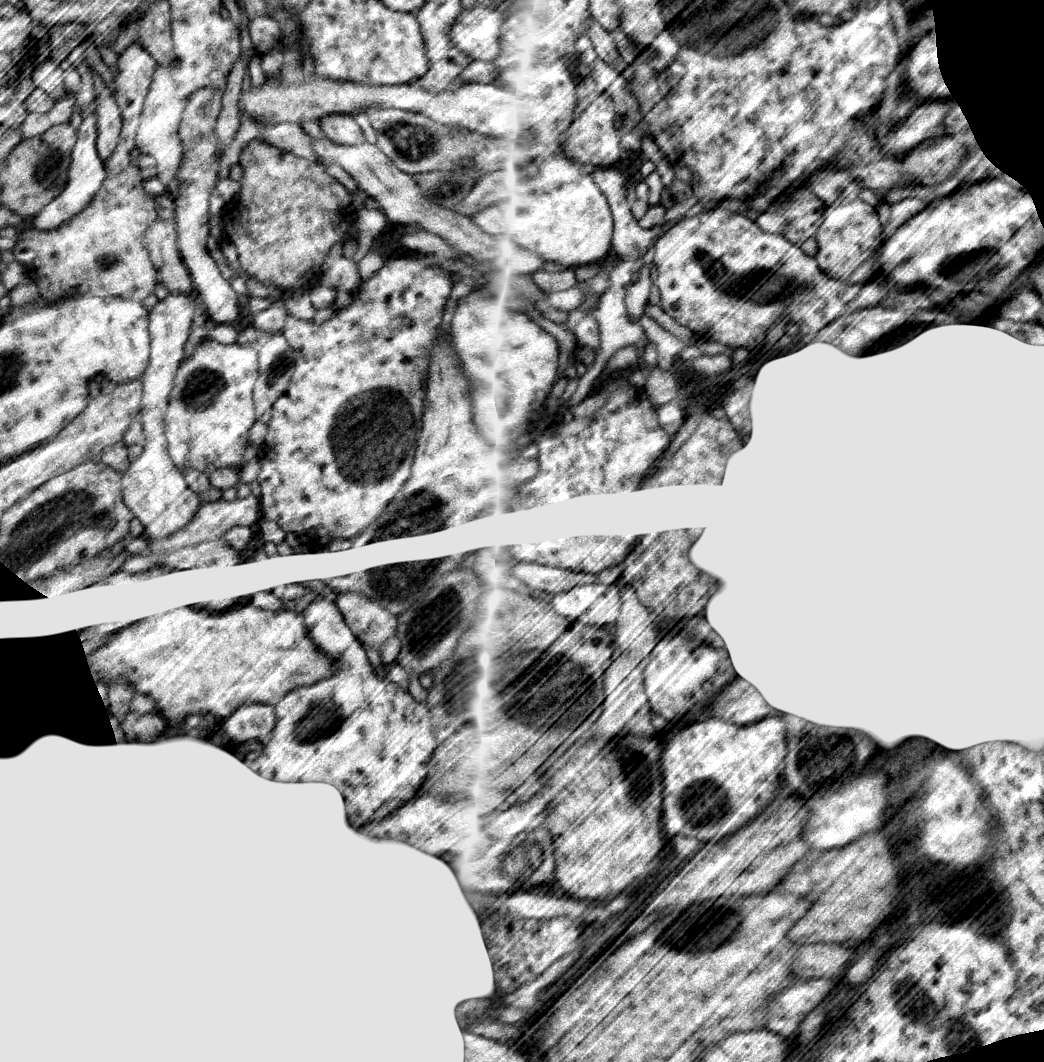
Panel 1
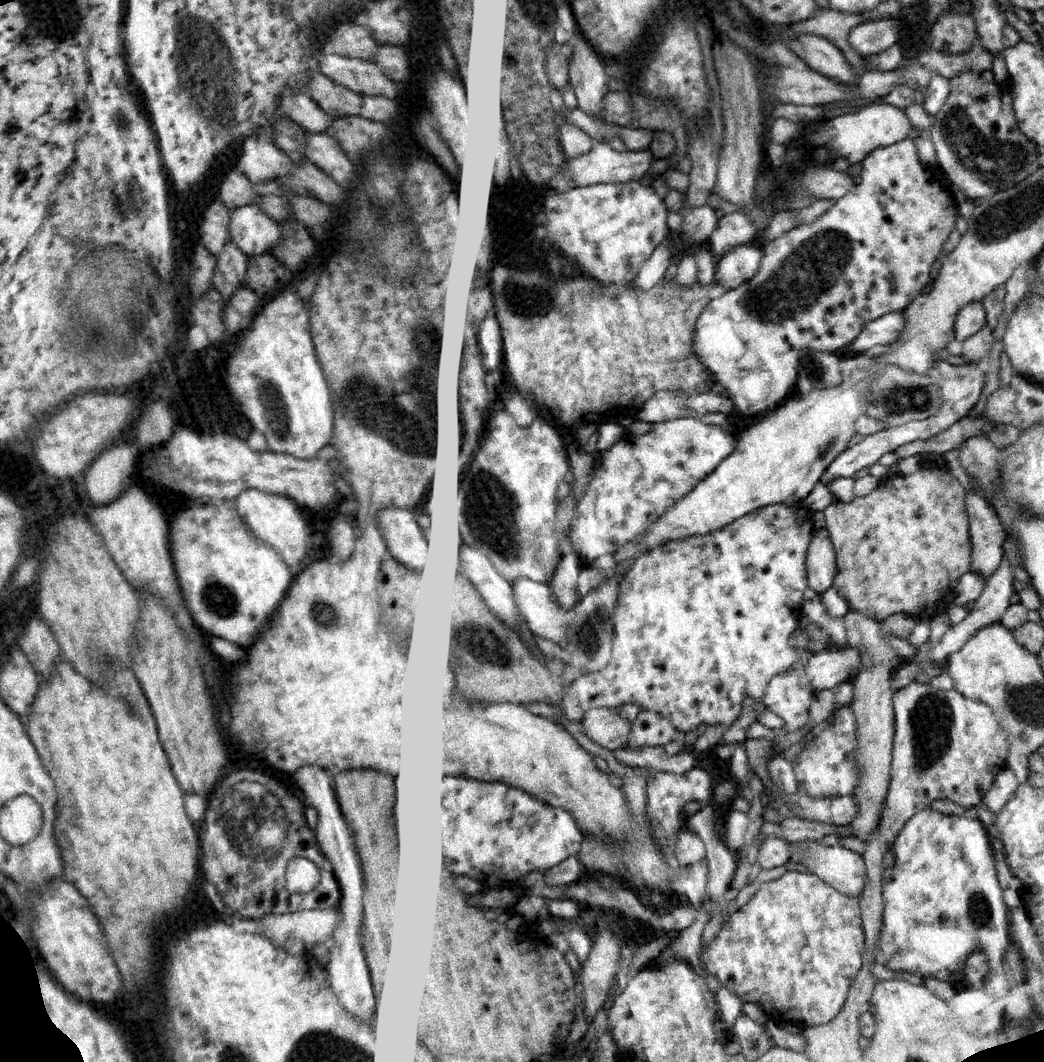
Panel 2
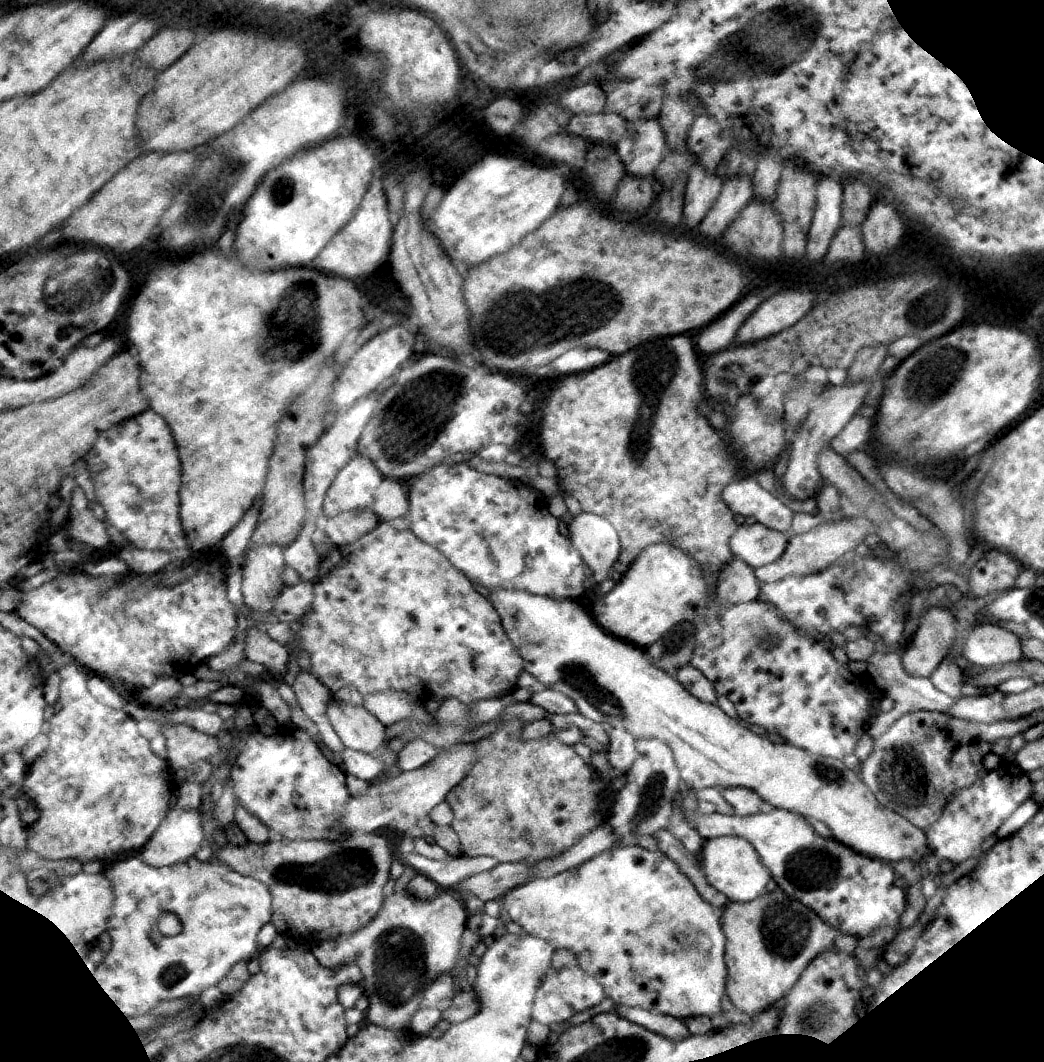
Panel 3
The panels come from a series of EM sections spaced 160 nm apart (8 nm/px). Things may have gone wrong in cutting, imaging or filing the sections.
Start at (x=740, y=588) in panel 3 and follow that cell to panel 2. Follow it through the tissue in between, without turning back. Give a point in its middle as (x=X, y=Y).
(x=735, y=265)

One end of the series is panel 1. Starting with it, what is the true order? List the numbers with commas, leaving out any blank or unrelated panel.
1, 2, 3

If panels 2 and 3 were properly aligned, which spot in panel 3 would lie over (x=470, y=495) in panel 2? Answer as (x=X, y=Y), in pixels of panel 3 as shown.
(x=446, y=370)

